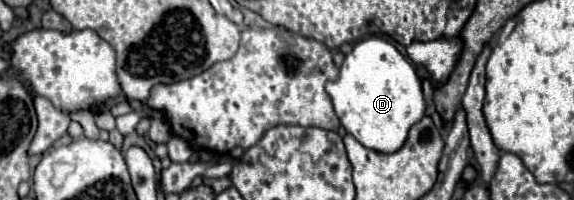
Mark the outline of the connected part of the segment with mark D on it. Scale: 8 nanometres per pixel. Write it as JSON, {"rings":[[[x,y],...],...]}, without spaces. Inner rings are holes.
{"rings":[[[371,36],[359,40],[345,56],[339,78],[325,86],[341,126],[353,134],[365,148],[377,152],[397,152],[407,140],[409,128],[425,116],[425,98],[421,80],[411,64],[393,44]]]}

